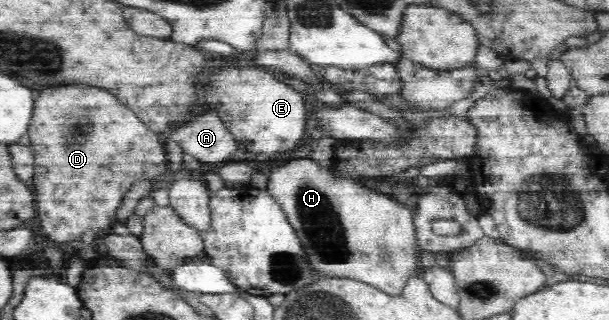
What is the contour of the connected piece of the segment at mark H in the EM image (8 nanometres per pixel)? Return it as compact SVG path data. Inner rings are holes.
M308 156L295 157L271 169L266 190L277 200L291 227L295 227L294 231L299 238L301 250L305 252L305 260L311 272L319 276L361 279L381 291L397 295L401 293L407 277L421 270L413 219L417 206L415 209L406 207L391 199L387 193L367 187L361 178L361 175L339 172L333 166L319 165L315 159L309 159Z

